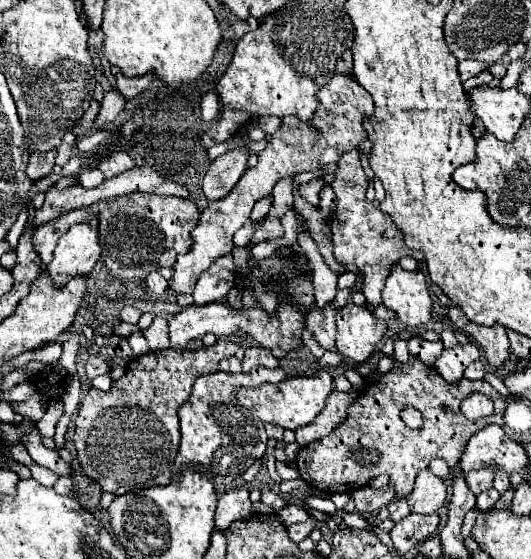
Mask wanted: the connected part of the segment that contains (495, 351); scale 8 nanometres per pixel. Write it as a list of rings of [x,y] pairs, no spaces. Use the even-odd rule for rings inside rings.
[[[458,307],[450,309],[450,321],[464,333],[468,333],[484,351],[484,357],[490,365],[502,367],[510,359],[510,341],[502,325],[476,325],[466,319],[464,311]]]

